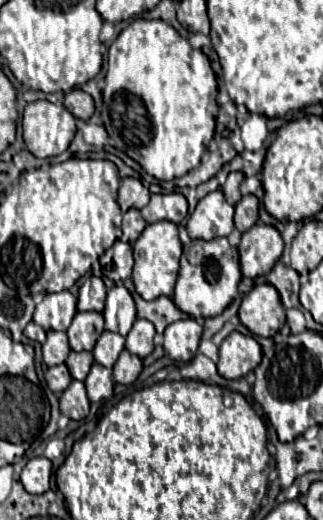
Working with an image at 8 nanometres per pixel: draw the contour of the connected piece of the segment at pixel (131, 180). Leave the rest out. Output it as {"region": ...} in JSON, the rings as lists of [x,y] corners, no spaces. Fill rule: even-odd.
{"region":[[[125,177],[119,187],[119,207],[121,211],[127,211],[131,207],[143,209],[149,203],[149,189],[135,177]]]}

